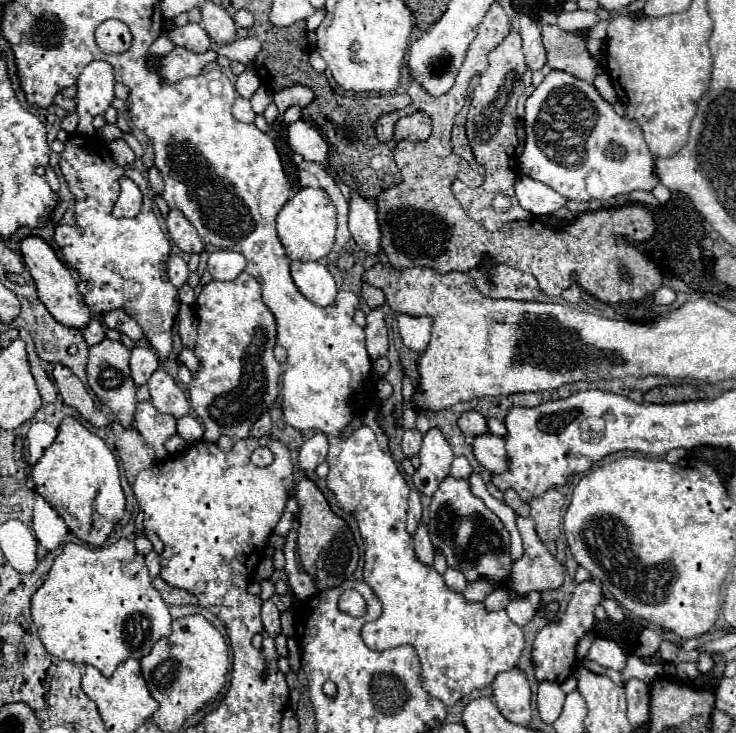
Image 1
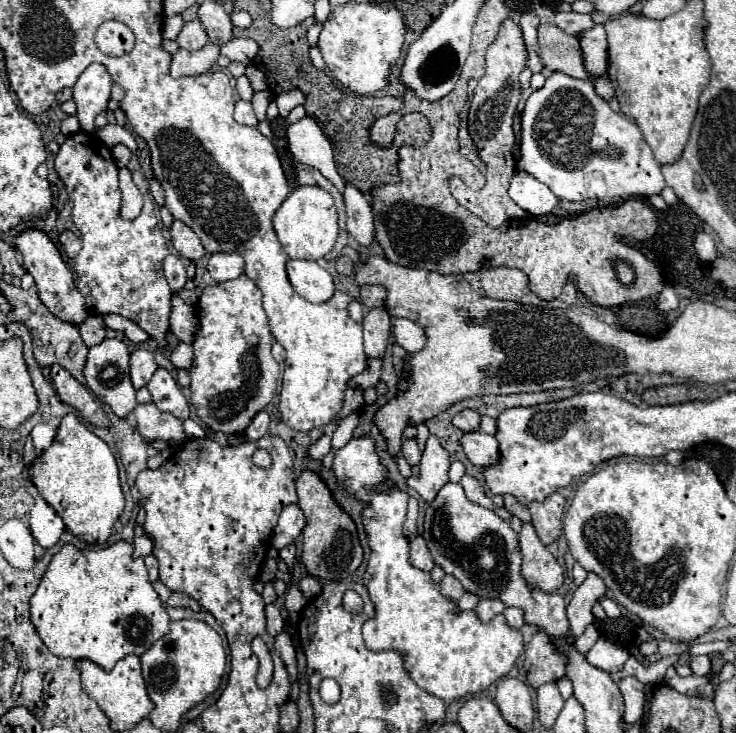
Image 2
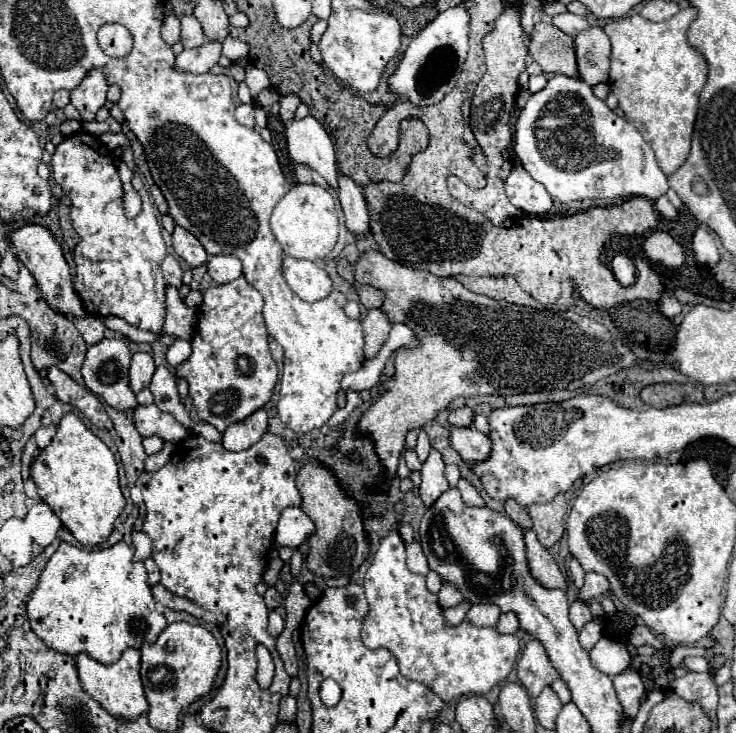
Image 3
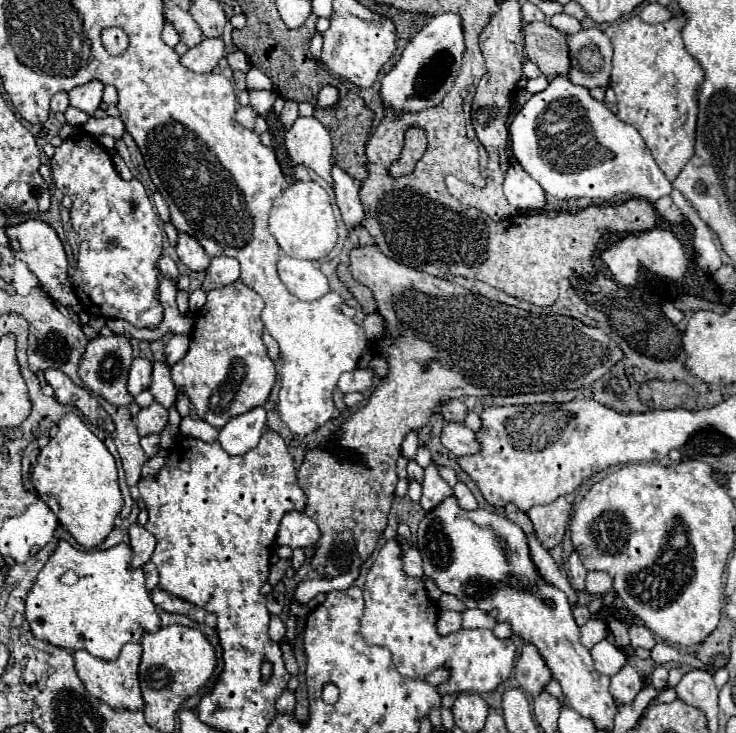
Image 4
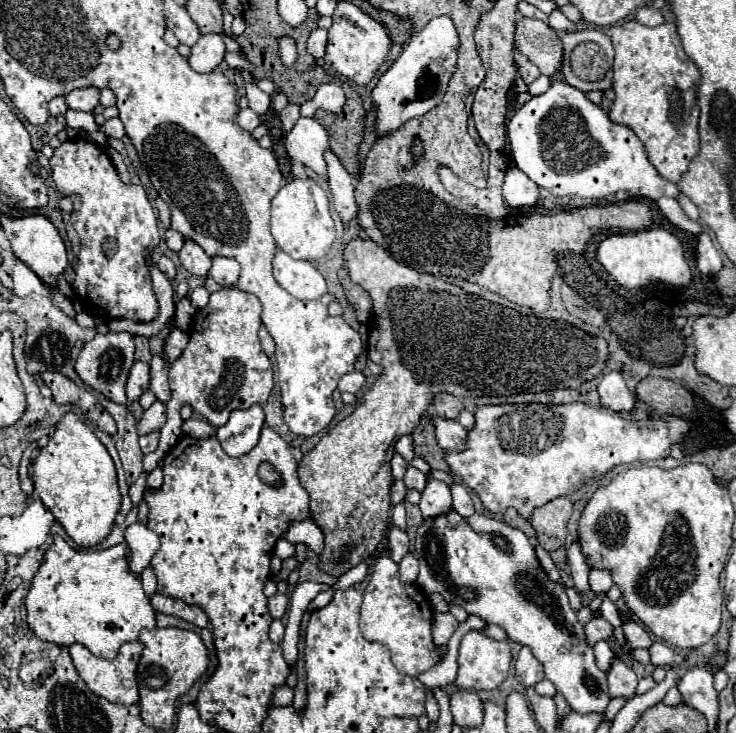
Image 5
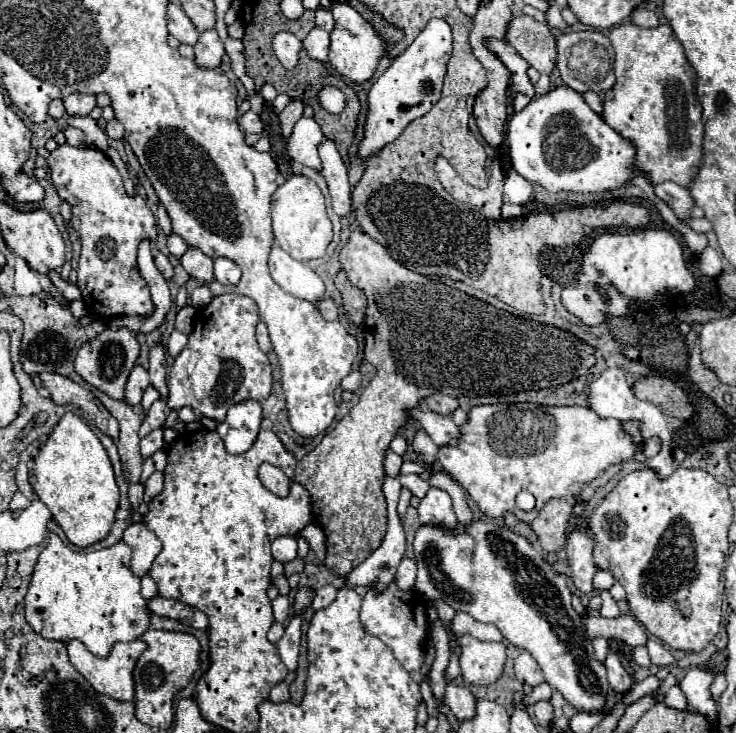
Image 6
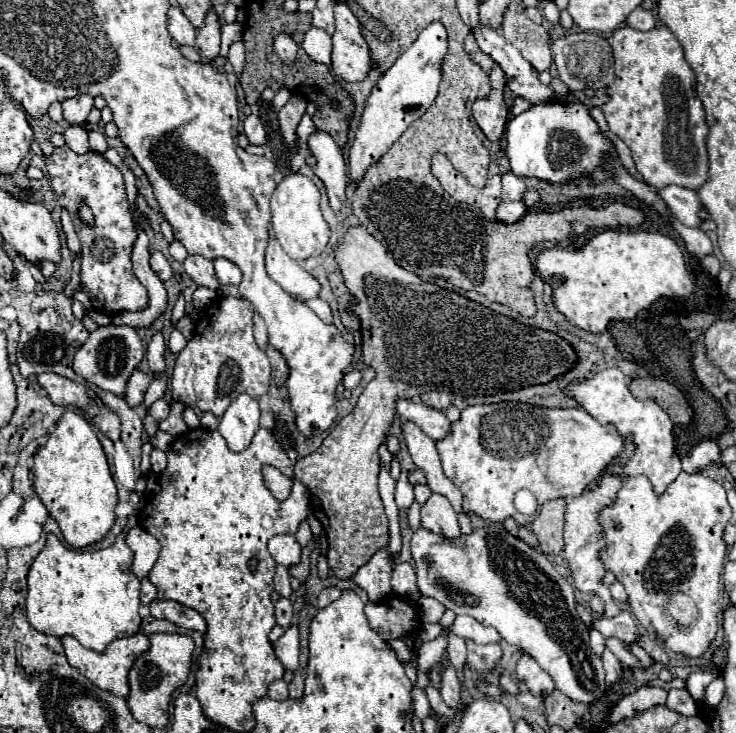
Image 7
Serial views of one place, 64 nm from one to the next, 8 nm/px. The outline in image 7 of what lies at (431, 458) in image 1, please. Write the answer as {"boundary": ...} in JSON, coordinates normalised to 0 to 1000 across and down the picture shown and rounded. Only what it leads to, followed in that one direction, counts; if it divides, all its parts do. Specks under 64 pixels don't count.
{"boundary":[[[587,674],[579,688],[571,696],[573,704],[573,718],[579,723],[587,723],[592,729],[601,729],[606,734],[622,734],[625,731],[625,718],[620,709],[617,693],[609,688],[606,677]]]}

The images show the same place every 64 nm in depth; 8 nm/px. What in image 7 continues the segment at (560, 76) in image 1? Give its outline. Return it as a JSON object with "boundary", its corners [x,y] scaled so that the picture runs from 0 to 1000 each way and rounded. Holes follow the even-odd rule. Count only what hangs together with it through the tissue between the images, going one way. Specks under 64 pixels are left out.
{"boundary":[[[777,126],[739,142],[726,142],[698,158],[688,172],[688,194],[688,213],[701,240],[720,240],[758,254],[777,251],[785,243],[799,243],[813,254],[832,243],[823,216],[837,213],[837,199]],[[902,254],[894,259],[894,265],[899,267],[899,273],[908,278],[910,289],[932,308],[938,311],[948,311],[951,308],[951,297],[948,297],[948,284],[951,284],[951,273],[946,267],[943,259],[927,256],[927,254]]]}

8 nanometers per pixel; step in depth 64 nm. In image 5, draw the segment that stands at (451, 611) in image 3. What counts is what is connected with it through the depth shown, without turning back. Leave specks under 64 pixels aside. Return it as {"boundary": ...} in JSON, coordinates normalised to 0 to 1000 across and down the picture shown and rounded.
{"boundary":[[[592,835],[590,838],[590,851],[587,851],[587,865],[590,865],[590,876],[595,881],[603,881],[609,876],[609,870],[617,865],[617,859],[622,857],[622,846],[611,838],[611,835]]]}

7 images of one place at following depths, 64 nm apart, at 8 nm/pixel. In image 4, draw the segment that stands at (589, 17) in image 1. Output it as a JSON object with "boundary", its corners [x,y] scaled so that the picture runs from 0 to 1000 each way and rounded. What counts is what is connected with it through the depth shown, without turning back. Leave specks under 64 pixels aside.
{"boundary":[[[753,19],[750,25],[747,25],[747,30],[750,30],[750,35],[755,38],[755,41],[761,41],[761,44],[766,44],[766,46],[783,46],[783,44],[788,44],[791,41],[791,33],[788,33],[788,27],[783,27],[780,22],[772,22],[772,19]]]}

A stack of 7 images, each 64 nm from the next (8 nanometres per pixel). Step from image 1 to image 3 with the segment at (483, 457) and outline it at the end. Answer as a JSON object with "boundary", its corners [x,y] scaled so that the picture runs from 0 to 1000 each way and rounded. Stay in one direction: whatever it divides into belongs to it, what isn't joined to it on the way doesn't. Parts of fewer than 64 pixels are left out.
{"boundary":[[[614,584],[614,608],[625,617],[625,622],[636,633],[647,633],[652,628],[663,625],[668,603],[663,600],[660,592],[649,589],[647,584]]]}

